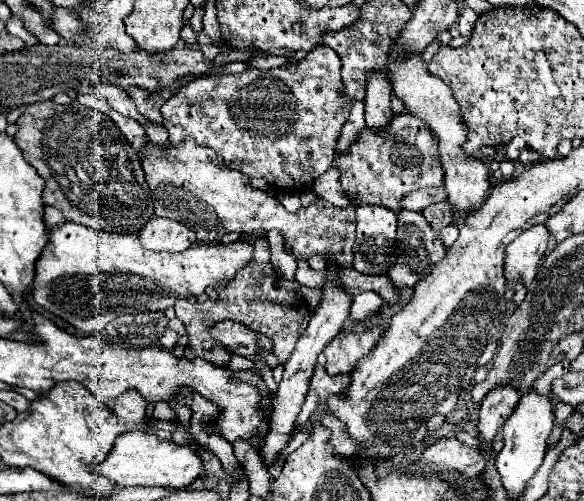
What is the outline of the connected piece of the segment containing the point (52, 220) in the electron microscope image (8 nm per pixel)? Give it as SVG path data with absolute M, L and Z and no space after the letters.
M45 206L45 224L47 226L61 226L65 222L63 214L57 210L57 208L51 208L51 206Z

